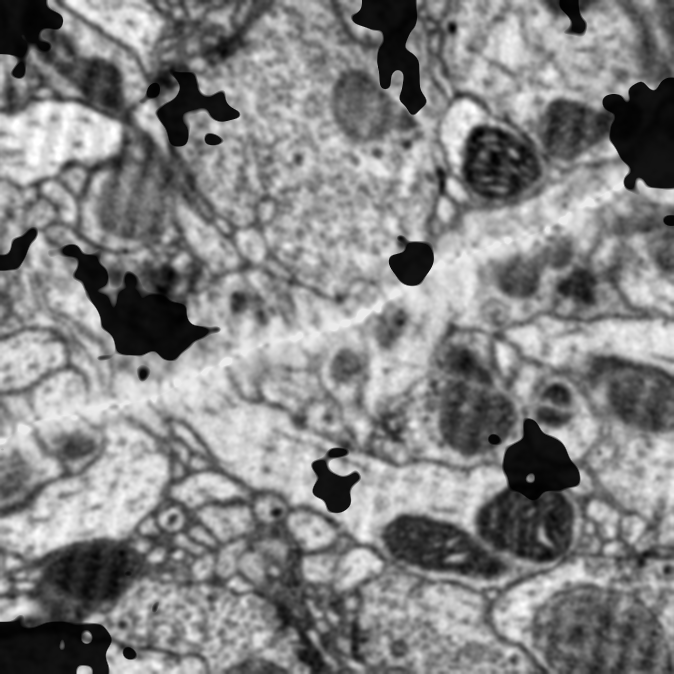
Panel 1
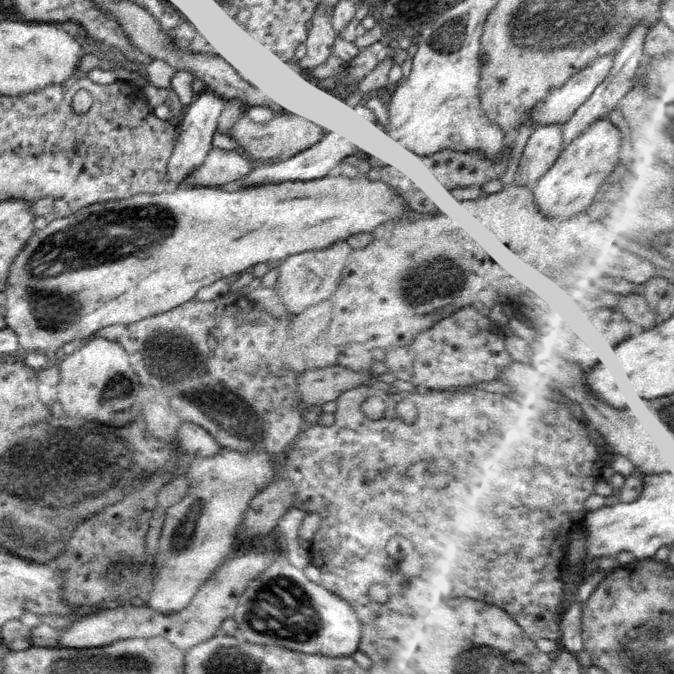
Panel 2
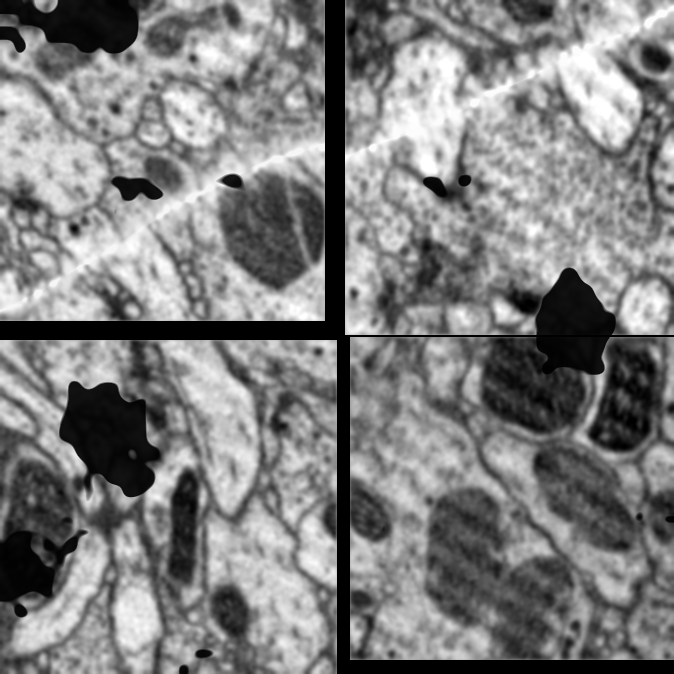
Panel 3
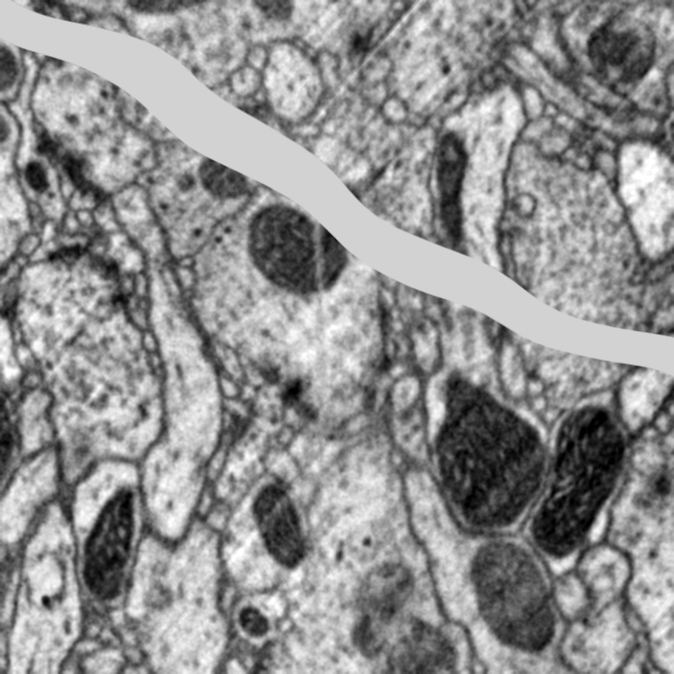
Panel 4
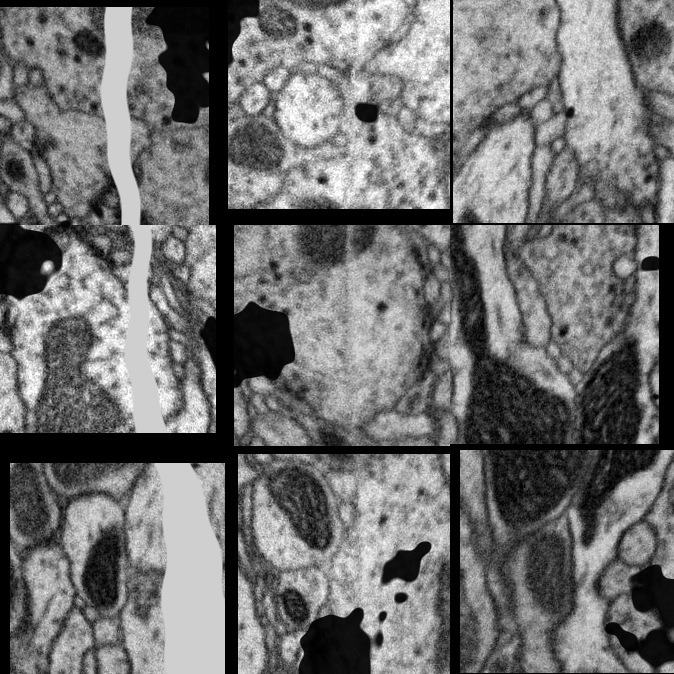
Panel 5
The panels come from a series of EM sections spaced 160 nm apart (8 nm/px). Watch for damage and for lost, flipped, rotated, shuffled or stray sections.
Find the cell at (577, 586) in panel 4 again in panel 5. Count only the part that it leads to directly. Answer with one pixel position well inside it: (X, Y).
(619, 578)

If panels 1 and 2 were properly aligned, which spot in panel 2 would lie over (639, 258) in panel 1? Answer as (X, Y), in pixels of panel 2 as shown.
(113, 585)

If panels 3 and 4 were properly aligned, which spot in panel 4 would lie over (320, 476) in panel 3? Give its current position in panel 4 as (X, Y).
(274, 472)

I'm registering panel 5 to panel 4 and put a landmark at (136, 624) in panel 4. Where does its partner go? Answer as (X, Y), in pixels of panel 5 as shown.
(127, 622)

